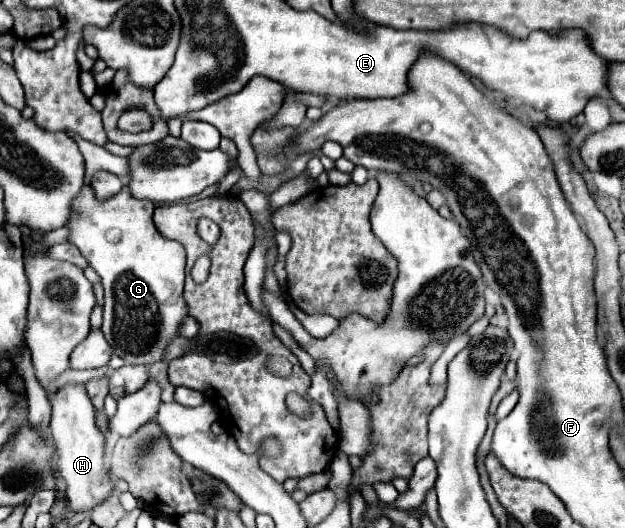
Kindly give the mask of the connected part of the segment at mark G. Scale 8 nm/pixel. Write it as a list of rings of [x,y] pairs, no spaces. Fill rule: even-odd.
[[[83,186],[67,222],[71,228],[69,240],[101,278],[105,290],[101,330],[125,364],[149,366],[161,362],[167,344],[179,334],[179,326],[187,316],[183,300],[185,248],[157,232],[153,208],[151,200],[135,198],[127,186],[105,202],[95,198],[91,186]]]

